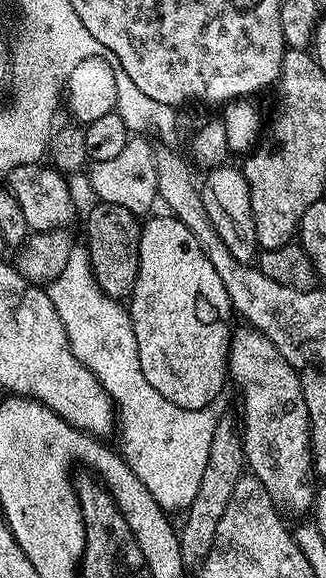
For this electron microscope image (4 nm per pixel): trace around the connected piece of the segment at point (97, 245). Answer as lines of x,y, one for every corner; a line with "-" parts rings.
96,201
94,206
85,211
86,239
84,245
90,254
90,271
94,273
94,282
103,293
115,300
126,300
136,284
138,275
138,241
142,235
139,215
133,214
117,204

